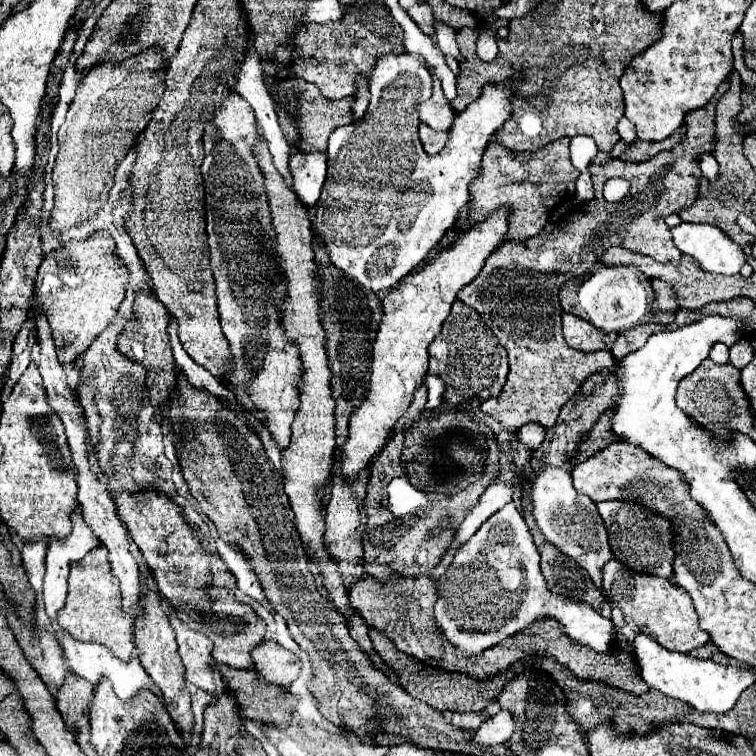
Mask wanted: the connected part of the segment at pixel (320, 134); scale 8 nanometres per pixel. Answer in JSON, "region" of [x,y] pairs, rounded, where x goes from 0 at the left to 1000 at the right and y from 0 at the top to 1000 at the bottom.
{"region":[[[390,103],[390,106],[380,106],[380,108],[372,108],[369,114],[374,114],[377,119],[385,119],[390,116],[393,127],[396,127],[396,143],[393,143],[393,161],[398,167],[398,177],[401,177],[401,185],[398,185],[398,198],[403,201],[430,201],[433,198],[433,183],[435,177],[448,169],[448,167],[456,167],[462,164],[467,156],[464,156],[464,143],[467,143],[467,127],[459,127],[454,132],[435,132],[430,130],[422,116],[417,116],[417,111],[409,111],[398,103]]]}

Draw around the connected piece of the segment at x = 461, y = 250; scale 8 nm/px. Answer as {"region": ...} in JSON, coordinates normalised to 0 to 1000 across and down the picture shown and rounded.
{"region":[[[676,272],[655,275],[642,291],[618,302],[594,328],[581,331],[570,344],[557,354],[536,365],[522,381],[512,384],[507,392],[507,423],[501,429],[499,450],[493,455],[493,492],[491,513],[485,529],[464,548],[462,556],[462,579],[451,601],[451,624],[462,638],[470,635],[472,624],[509,590],[522,558],[541,537],[546,519],[560,505],[565,495],[565,458],[583,439],[583,429],[594,418],[597,402],[604,394],[604,386],[626,373],[636,360],[642,344],[652,331],[657,331],[668,312],[676,286]]]}

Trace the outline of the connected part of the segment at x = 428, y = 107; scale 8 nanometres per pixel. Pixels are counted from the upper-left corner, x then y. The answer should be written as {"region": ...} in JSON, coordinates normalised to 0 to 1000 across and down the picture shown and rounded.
{"region":[[[570,95],[570,101],[573,101],[573,127],[554,140],[554,156],[557,156],[557,161],[567,164],[570,169],[594,172],[599,164],[602,148],[586,124],[583,106],[573,95]]]}

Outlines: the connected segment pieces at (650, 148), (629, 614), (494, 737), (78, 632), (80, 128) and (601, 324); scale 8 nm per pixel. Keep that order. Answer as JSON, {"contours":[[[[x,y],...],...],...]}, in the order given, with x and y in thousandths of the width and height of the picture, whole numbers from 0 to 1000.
{"contours":[[[[906,164],[890,175],[885,183],[874,185],[874,188],[848,188],[848,185],[840,185],[837,193],[832,196],[832,201],[824,201],[819,209],[821,212],[832,212],[832,214],[853,214],[858,209],[864,209],[866,204],[877,201],[877,198],[888,198],[893,190],[898,190],[909,177],[909,169]]],[[[811,738],[798,751],[798,778],[800,778],[800,786],[816,799],[821,799],[821,807],[824,807],[824,815],[829,823],[819,833],[819,852],[824,852],[824,857],[837,860],[835,852],[848,828],[858,831],[869,841],[869,849],[877,857],[903,862],[903,865],[919,857],[927,857],[930,852],[938,849],[935,836],[925,831],[925,817],[914,799],[914,788],[909,788],[909,780],[890,772],[885,765],[837,757],[835,751],[829,751],[827,746]]],[[[660,939],[655,947],[642,952],[634,966],[628,968],[626,979],[639,984],[639,987],[652,987],[652,984],[665,984],[676,976],[681,968],[681,950],[673,939]]],[[[139,722],[123,725],[110,741],[94,749],[91,788],[86,804],[78,810],[78,825],[83,833],[94,836],[94,841],[99,841],[102,847],[131,849],[144,854],[160,873],[173,870],[173,860],[179,857],[176,823],[173,815],[160,804],[157,767],[147,759],[147,746]]],[[[194,63],[187,74],[160,82],[136,82],[115,95],[107,106],[99,132],[78,172],[78,204],[70,222],[73,275],[67,283],[70,304],[83,307],[104,291],[123,286],[139,267],[149,243],[149,228],[168,201],[179,193],[179,183],[192,172],[200,148],[216,124],[218,85],[210,63]]],[[[787,352],[787,360],[779,360],[769,378],[766,378],[766,397],[755,394],[755,370],[750,376],[742,378],[739,386],[739,397],[742,397],[742,407],[747,413],[755,413],[766,421],[774,421],[776,413],[776,426],[782,426],[787,434],[798,437],[798,439],[827,439],[832,434],[840,434],[845,429],[873,427],[888,429],[893,423],[890,413],[868,413],[864,414],[861,402],[866,397],[864,381],[861,381],[861,370],[856,365],[851,365],[851,360],[845,360],[843,354],[835,352],[821,352],[821,354],[803,354],[803,352]]]]}

